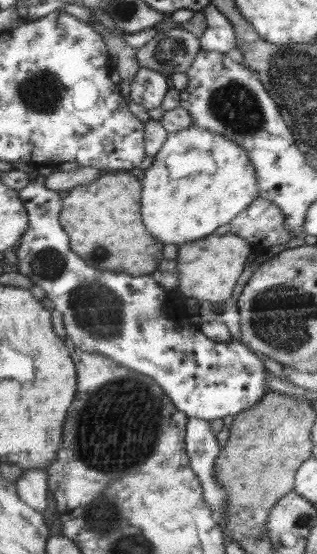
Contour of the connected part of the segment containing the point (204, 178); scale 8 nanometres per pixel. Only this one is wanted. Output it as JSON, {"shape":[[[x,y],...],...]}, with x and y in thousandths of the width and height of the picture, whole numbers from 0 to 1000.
{"shape":[[[612,227],[530,242],[514,265],[486,282],[483,296],[451,309],[451,403],[464,403],[464,417],[476,417],[476,424],[508,439],[568,444],[666,426],[710,403],[722,406],[722,399],[823,356],[823,348],[804,301],[789,294],[785,280],[741,255]]]}

